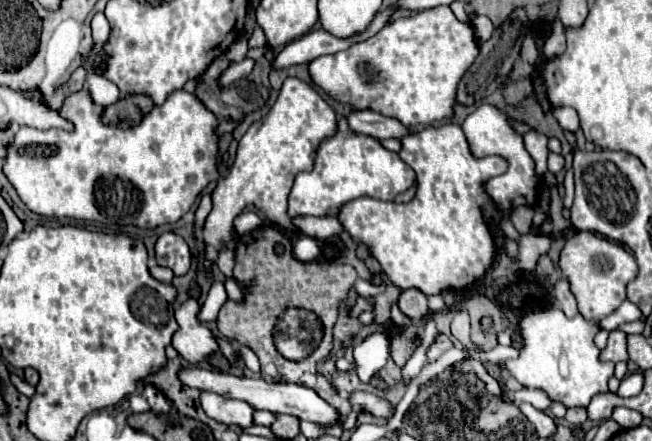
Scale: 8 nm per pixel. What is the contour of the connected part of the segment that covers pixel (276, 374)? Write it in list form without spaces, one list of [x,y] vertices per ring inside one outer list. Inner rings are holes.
[[[260,226],[258,230],[252,230],[238,240],[234,278],[238,282],[252,282],[252,290],[246,292],[244,304],[236,304],[232,300],[224,304],[218,316],[218,330],[226,338],[248,346],[258,356],[264,378],[270,378],[272,382],[294,382],[314,388],[328,404],[334,404],[334,408],[342,408],[344,420],[350,414],[352,406],[332,388],[332,382],[326,376],[320,374],[318,380],[316,364],[322,362],[334,348],[334,324],[340,306],[344,304],[354,280],[358,278],[356,270],[346,264],[300,262],[294,258],[292,242],[284,232],[280,232],[278,228]],[[290,304],[298,304],[300,308],[314,308],[314,312],[318,312],[318,316],[322,316],[322,322],[326,324],[326,340],[322,340],[322,348],[318,348],[318,352],[314,352],[310,360],[302,360],[302,364],[290,364],[290,360],[282,360],[282,356],[274,352],[274,344],[270,344],[270,328],[274,328],[274,320],[278,318],[278,312],[282,312],[282,308],[288,308]]]

